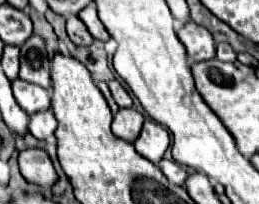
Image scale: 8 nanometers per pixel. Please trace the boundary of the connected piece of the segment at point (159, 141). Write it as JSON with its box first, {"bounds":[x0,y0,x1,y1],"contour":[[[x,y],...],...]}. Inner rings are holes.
{"bounds":[134,119,170,163],"contour":[[[146,119],[140,137],[134,141],[134,147],[142,157],[150,159],[152,163],[158,163],[170,147],[170,135],[162,125],[152,119]]]}

